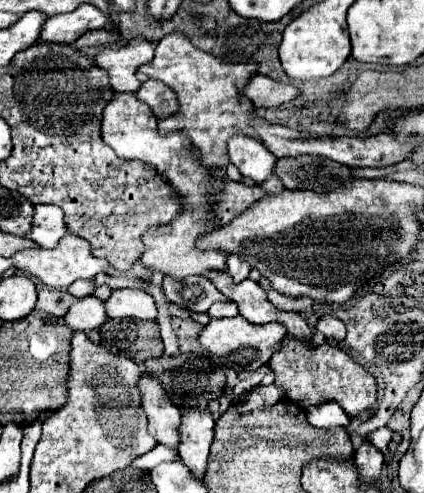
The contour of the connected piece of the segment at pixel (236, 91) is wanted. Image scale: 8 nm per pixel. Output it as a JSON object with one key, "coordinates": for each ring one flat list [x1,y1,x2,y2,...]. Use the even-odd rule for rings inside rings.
{"coordinates":[[169,34,155,46,155,58,139,68,149,78,165,82,179,98,179,114,159,122,159,134,183,134,199,152,199,162,205,168,229,164,227,141,234,134,245,134,261,142,249,124,255,108,243,96,243,86,255,74,255,64,233,64,195,48,183,34]]}

